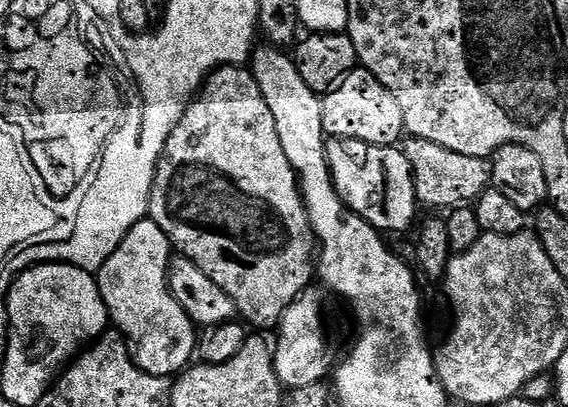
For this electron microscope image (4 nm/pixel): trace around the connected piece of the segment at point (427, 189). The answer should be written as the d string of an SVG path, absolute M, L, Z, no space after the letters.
M412 136L404 139L403 149L407 164L411 164L417 201L422 207L438 206L448 211L462 204L473 204L481 193L493 185L493 164L490 159L462 156L460 152L451 152L451 148L439 148L439 144L431 144L431 140L419 140Z

